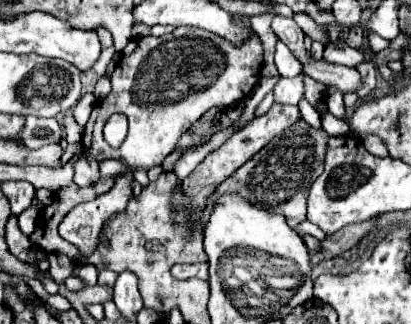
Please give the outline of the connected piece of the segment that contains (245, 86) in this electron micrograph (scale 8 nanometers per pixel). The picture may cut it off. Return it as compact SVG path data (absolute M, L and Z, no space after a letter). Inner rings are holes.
M178 27L170 35L162 37L142 37L142 39L132 39L126 49L122 51L122 59L118 67L112 73L112 91L108 97L96 101L92 115L84 127L84 149L94 155L98 161L104 159L120 159L130 165L130 169L150 169L154 165L160 165L164 157L168 157L180 135L192 127L208 109L212 107L234 107L242 103L254 85L260 79L260 65L262 65L262 45L260 41L248 39L242 47L232 47L224 39L218 39L216 35L210 35L208 31L196 29L196 27ZM112 113L122 113L128 119L128 135L124 143L118 149L112 149L104 137L102 129L106 121L110 119Z

